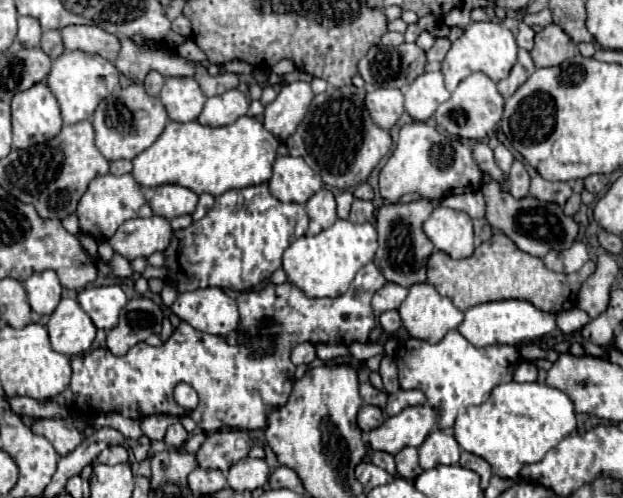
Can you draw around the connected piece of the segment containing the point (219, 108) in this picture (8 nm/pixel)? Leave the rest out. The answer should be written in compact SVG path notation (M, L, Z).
M231 89L223 95L209 97L197 121L201 125L209 125L209 127L223 127L223 125L237 121L247 111L249 111L249 105L247 105L245 95L237 89Z

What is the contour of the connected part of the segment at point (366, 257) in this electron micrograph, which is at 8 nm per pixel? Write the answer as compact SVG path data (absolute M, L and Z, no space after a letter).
M337 219L319 235L303 235L295 239L283 253L283 269L287 279L301 287L309 297L339 297L343 295L357 269L373 261L377 251L377 231L373 223L355 225L347 219Z

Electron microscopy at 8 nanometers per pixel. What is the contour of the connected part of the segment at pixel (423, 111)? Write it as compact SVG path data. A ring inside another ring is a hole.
M423 73L419 75L407 89L405 93L405 111L415 119L415 121L427 121L437 107L449 99L449 91L443 83L443 73Z

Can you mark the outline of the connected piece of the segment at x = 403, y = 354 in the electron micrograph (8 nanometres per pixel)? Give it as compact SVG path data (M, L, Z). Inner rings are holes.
M449 331L435 345L421 339L409 339L403 343L395 359L401 389L423 391L427 403L441 411L441 423L439 423L441 427L451 427L457 413L487 401L491 389L501 385L503 379L505 383L509 383L513 379L513 371L519 361L521 357L515 347L505 345L475 347L459 331Z

